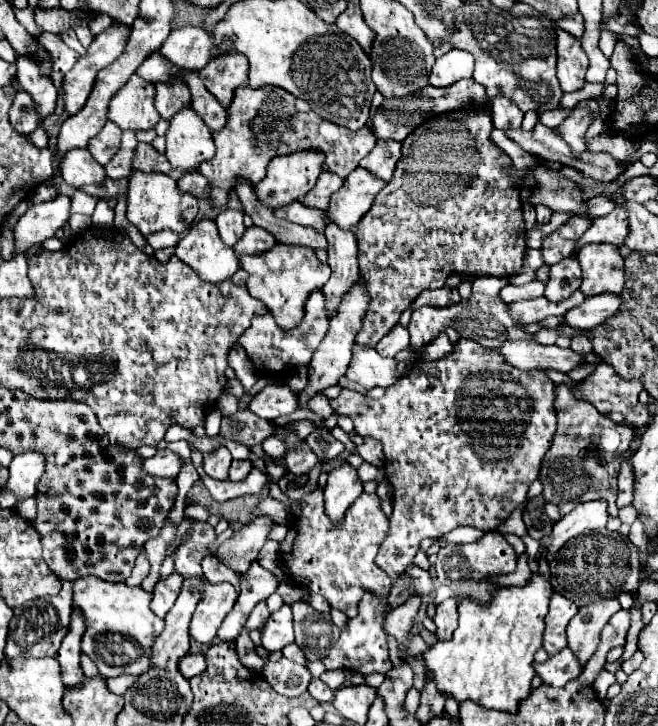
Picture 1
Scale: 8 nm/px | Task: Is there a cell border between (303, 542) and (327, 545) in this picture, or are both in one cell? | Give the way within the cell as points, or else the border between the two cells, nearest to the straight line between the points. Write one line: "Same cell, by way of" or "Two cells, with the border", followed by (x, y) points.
Same cell, by way of (315, 547)

